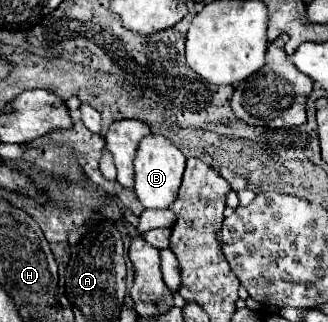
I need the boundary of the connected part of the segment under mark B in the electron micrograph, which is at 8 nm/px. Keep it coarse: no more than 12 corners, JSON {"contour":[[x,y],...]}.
{"contour":[[162,135],[140,141],[136,195],[146,209],[170,209],[184,155]]}

